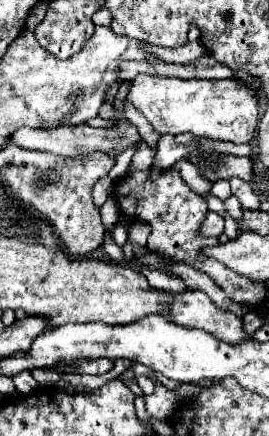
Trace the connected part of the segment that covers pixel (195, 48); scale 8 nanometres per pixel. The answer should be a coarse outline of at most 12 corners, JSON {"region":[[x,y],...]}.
{"region":[[199,42],[179,48],[145,44],[145,50],[165,62],[189,62],[205,54]]}

